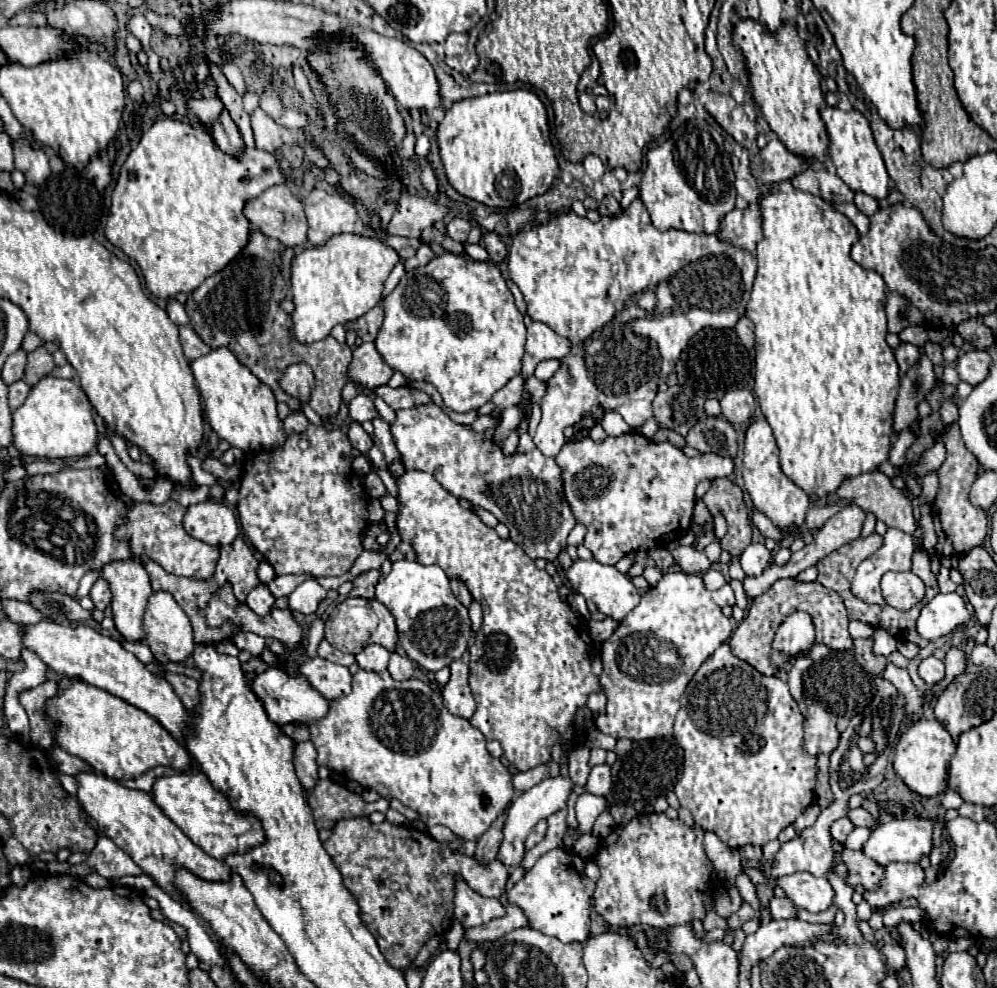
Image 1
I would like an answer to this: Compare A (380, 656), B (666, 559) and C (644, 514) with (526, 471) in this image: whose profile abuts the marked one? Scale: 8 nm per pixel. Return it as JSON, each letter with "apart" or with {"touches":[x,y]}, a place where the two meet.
{"A":"apart","B":"apart","C":{"touches":[564,490]}}

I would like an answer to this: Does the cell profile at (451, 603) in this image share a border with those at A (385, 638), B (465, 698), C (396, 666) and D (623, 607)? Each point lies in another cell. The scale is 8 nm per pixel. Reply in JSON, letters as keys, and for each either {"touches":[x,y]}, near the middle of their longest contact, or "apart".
{"A":{"touches":[392,615]},"B":{"touches":[455,659]},"C":{"touches":[412,660]},"D":"apart"}

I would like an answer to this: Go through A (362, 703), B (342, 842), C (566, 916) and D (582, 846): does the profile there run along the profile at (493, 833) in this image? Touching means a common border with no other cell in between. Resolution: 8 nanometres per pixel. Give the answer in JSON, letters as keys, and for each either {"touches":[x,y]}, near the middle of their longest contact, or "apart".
{"A":{"touches":[491,823]},"B":{"touches":[482,862]},"C":"apart","D":"apart"}

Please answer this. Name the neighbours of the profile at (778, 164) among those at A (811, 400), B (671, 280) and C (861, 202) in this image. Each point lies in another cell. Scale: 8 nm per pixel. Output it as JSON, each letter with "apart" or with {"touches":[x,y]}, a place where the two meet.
{"A":{"touches":[773,183]},"B":"apart","C":"apart"}

